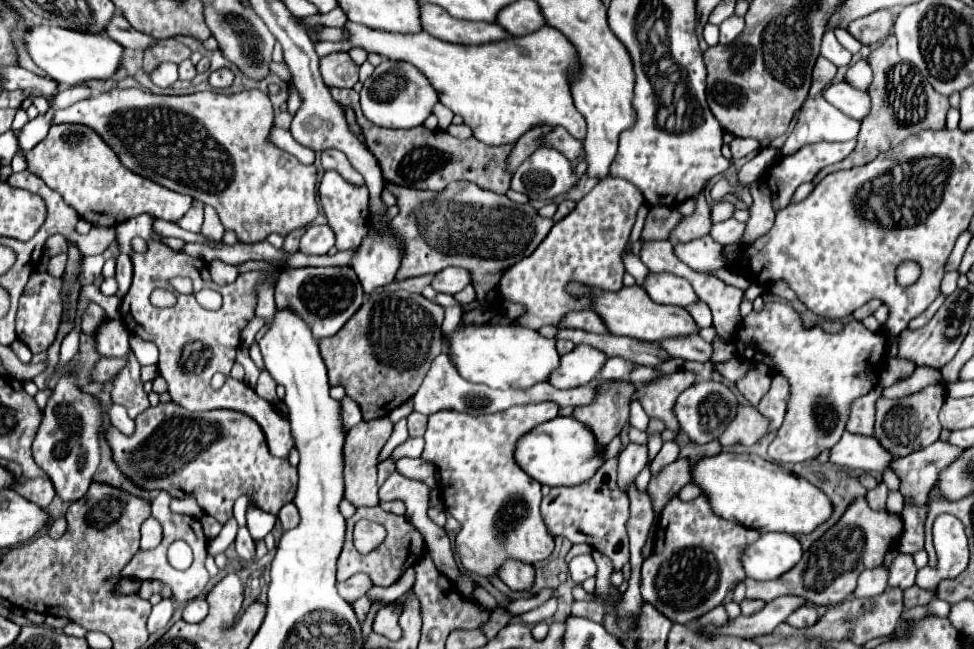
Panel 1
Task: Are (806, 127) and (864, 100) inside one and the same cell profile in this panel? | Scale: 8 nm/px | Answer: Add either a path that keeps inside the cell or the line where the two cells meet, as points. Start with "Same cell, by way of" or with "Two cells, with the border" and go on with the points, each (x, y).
Two cells, with the border (822, 94), (830, 105), (837, 107), (846, 115), (852, 116), (861, 122)

